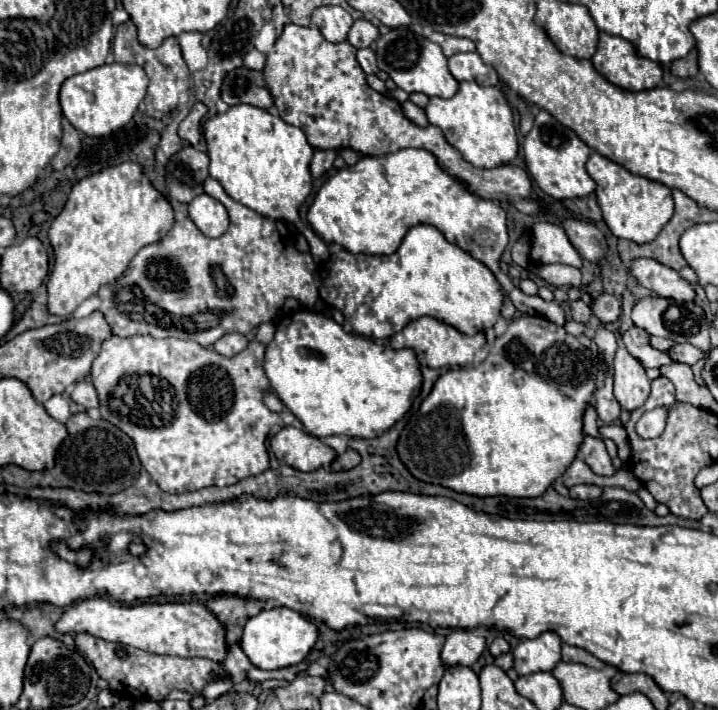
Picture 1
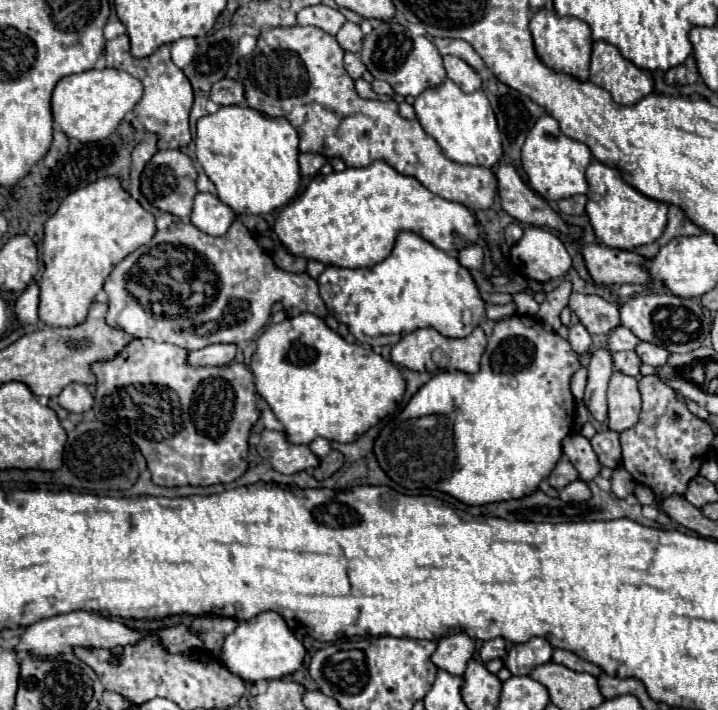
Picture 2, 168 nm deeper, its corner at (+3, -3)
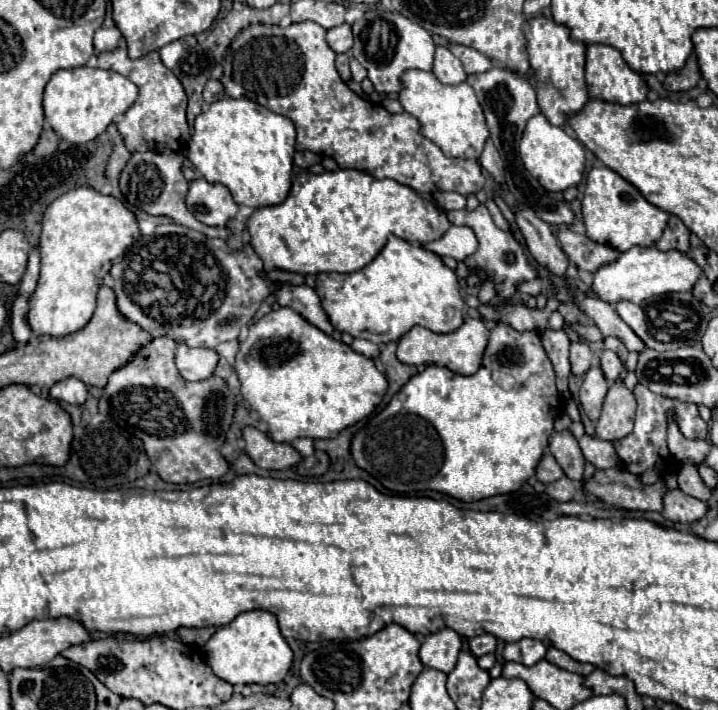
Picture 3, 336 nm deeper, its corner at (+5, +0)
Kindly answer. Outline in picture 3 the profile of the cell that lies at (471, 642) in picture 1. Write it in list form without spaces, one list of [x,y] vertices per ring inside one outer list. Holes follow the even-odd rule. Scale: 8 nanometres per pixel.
[[[440,628],[436,634],[428,634],[424,638],[418,656],[424,666],[448,674],[456,666],[460,648],[462,648],[460,636],[452,628]]]

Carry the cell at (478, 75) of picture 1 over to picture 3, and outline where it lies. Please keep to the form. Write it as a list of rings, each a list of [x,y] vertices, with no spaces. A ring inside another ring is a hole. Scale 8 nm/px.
[[[436,46],[432,74],[444,84],[460,84],[466,80],[462,62],[446,46]]]

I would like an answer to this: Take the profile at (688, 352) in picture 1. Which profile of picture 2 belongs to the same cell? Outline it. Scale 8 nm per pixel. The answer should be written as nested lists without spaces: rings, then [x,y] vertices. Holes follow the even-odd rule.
[[[640,343],[640,345],[636,347],[636,353],[640,355],[640,359],[644,359],[644,363],[654,365],[654,367],[666,365],[666,361],[668,361],[670,355],[672,355],[668,349],[662,349],[662,347],[654,345],[654,343]]]

